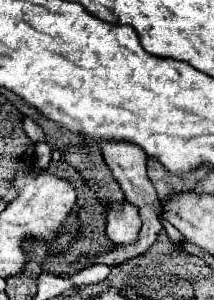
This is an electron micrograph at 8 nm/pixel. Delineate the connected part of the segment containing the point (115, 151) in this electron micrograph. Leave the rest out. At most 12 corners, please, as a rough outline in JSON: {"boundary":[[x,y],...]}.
{"boundary":[[126,141],[100,143],[126,201],[140,209],[138,241],[88,259],[120,265],[144,253],[162,227],[160,199],[146,175],[148,155]]}

